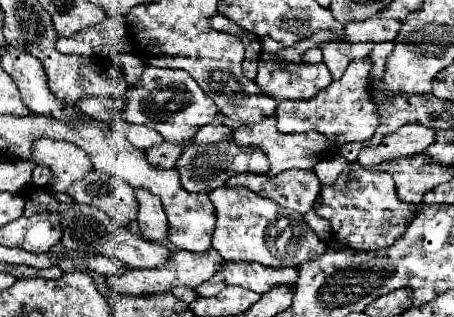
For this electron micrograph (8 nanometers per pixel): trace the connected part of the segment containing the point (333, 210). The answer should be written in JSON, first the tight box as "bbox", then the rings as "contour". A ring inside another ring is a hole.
{"bbox":[313,162,411,250],"contour":[[[347,162],[333,184],[321,186],[313,208],[321,218],[331,222],[333,236],[353,250],[377,250],[391,246],[391,242],[403,234],[407,218],[411,218],[411,206],[397,198],[391,174],[375,168],[363,168],[359,162]]]}

